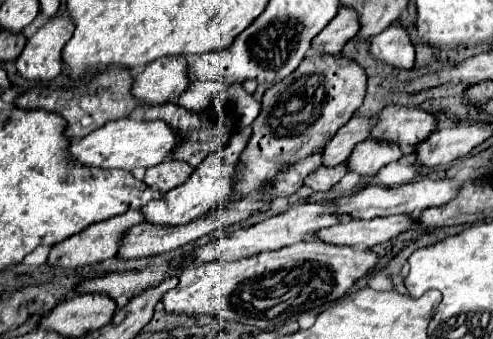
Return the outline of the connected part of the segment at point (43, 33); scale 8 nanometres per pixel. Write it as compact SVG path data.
M66 16L50 18L24 46L22 54L18 56L16 68L22 78L36 80L36 82L50 82L54 80L60 70L60 52L64 44L70 40L74 24Z

